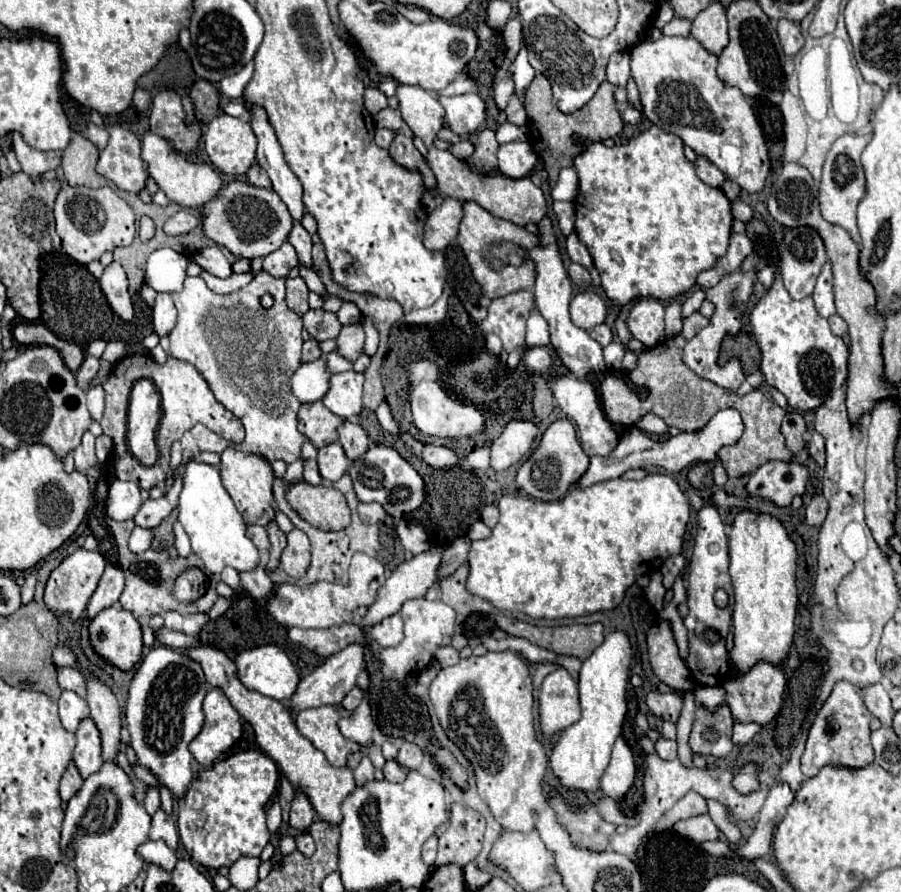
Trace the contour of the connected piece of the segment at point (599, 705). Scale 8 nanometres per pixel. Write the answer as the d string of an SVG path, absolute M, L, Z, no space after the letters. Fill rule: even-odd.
M622 631L606 635L604 643L594 649L594 653L582 663L580 669L580 707L582 717L574 725L562 731L556 743L550 767L554 775L570 791L596 791L600 785L600 773L608 767L610 751L616 737L622 731L622 721L626 715L626 683L630 673L632 649L630 641Z

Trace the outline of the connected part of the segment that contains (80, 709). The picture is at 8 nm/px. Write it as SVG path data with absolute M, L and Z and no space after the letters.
M62 691L58 707L60 707L60 721L68 731L74 731L78 723L84 717L88 717L88 703L74 691Z

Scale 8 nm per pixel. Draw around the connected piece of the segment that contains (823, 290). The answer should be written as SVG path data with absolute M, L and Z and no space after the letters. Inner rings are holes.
M826 263L818 275L818 281L816 281L816 287L814 287L814 293L812 293L812 299L816 303L816 311L822 315L822 317L832 317L836 313L834 309L834 293L832 293L832 267L830 263Z

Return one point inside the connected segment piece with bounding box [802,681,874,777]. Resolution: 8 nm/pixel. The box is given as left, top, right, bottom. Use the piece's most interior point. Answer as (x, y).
(850, 739)

